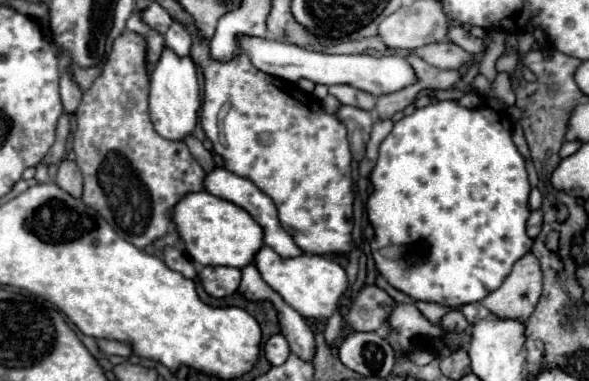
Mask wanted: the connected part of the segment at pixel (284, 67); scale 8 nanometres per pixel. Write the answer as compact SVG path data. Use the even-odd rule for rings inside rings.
M239 36L237 46L241 48L241 52L245 52L251 58L251 64L257 70L261 70L269 76L275 76L275 78L289 80L289 82L299 82L301 78L307 78L315 84L325 84L325 86L349 84L357 90L369 92L375 98L403 90L417 82L413 66L399 54L393 54L393 56L369 56L369 54L331 56L331 54L321 54L321 52L311 52L311 50L299 48L295 44L257 38L257 36Z

